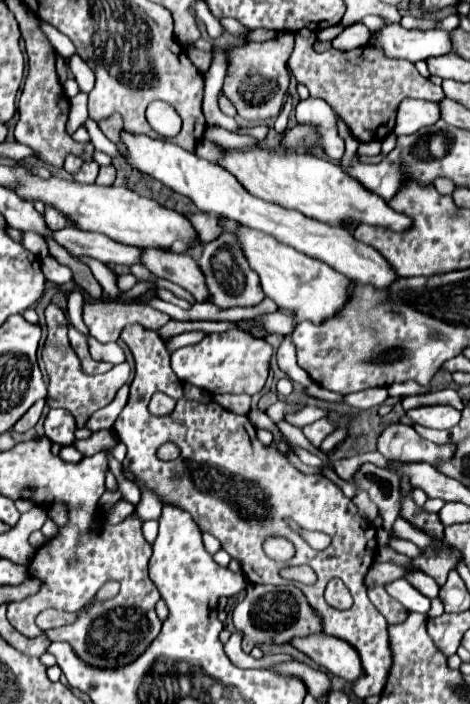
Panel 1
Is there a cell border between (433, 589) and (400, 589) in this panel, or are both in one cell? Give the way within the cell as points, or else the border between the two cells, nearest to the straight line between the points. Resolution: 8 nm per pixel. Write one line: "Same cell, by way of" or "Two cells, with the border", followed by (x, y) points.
Two cells, with the border (404, 578), (407, 579), (424, 597), (431, 599)

